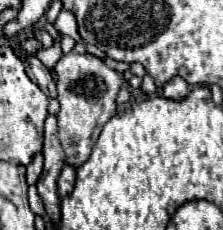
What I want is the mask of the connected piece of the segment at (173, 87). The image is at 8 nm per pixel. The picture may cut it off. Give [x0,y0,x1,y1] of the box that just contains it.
[163,76,189,100]

